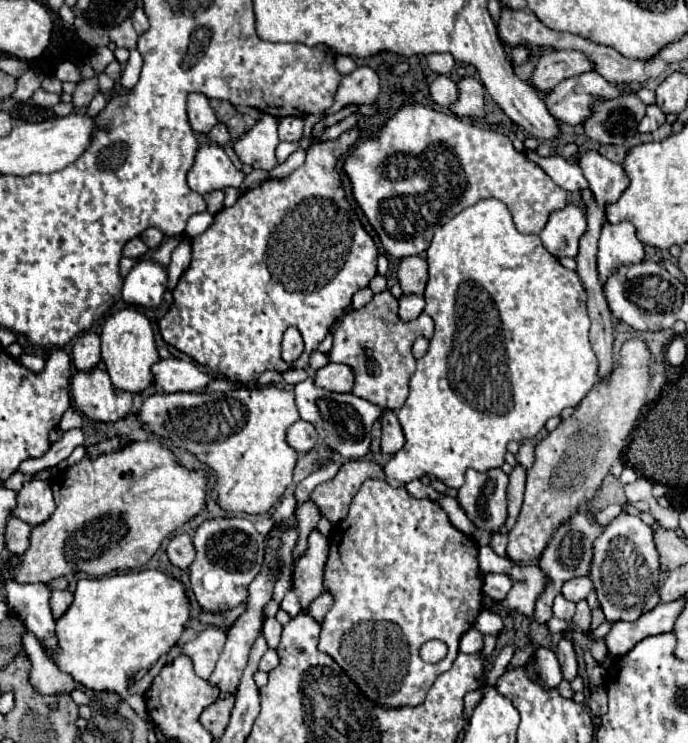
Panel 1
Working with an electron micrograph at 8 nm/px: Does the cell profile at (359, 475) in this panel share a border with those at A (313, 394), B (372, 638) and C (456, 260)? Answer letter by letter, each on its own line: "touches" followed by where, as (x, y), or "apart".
A: touches (356, 459)
B: touches (355, 494)
C: touches (385, 474)

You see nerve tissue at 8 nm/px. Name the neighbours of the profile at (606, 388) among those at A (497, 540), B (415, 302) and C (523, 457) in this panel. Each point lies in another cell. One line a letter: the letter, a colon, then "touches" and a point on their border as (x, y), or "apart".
A: touches (506, 544)
B: apart
C: touches (533, 457)

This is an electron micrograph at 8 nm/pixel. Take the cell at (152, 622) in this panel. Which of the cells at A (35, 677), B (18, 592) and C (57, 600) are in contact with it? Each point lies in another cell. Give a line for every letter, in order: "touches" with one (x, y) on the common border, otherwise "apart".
A: touches (64, 671)
B: touches (56, 638)
C: touches (67, 609)

